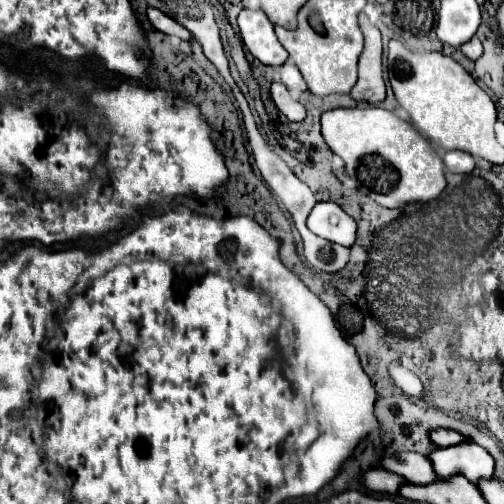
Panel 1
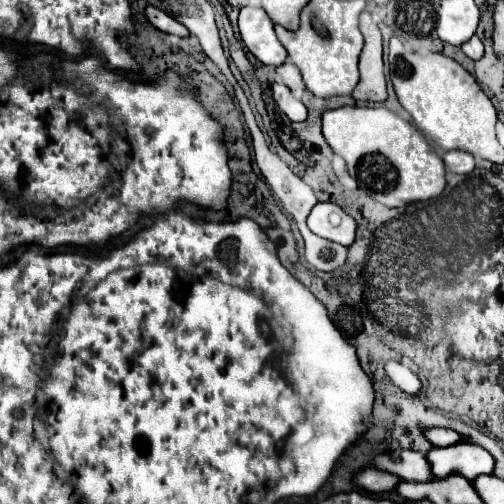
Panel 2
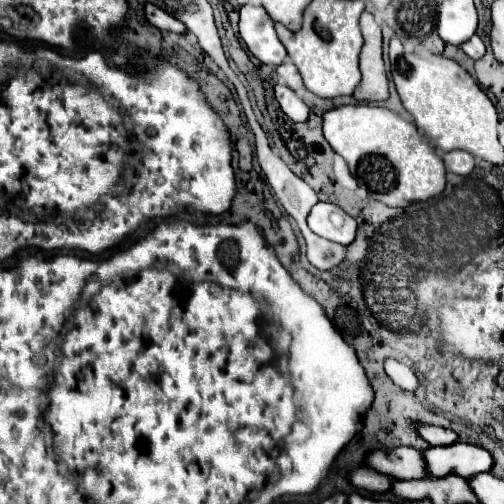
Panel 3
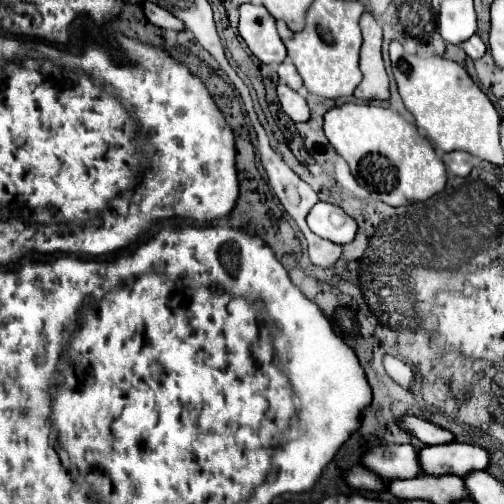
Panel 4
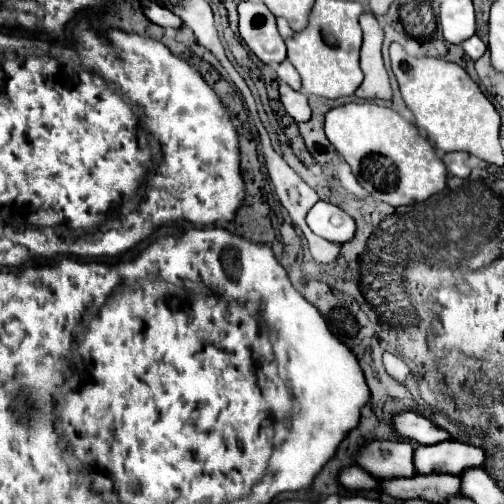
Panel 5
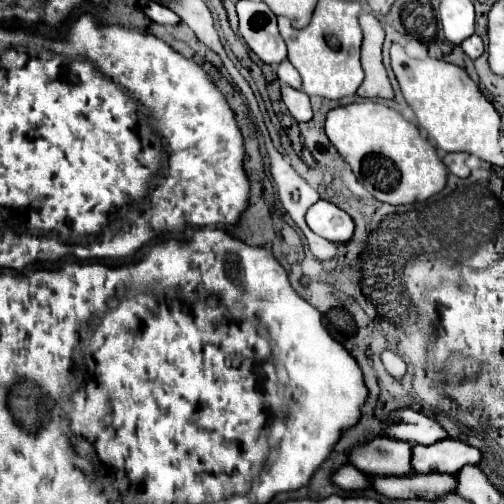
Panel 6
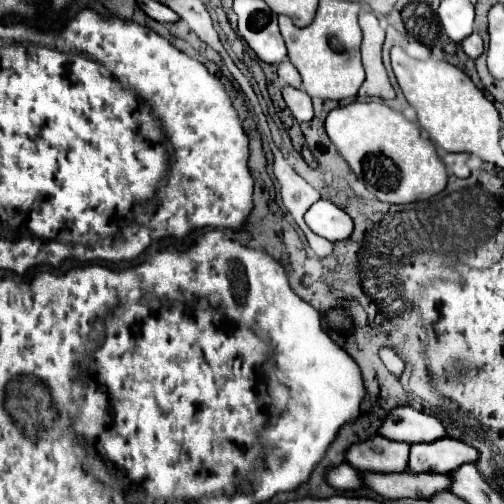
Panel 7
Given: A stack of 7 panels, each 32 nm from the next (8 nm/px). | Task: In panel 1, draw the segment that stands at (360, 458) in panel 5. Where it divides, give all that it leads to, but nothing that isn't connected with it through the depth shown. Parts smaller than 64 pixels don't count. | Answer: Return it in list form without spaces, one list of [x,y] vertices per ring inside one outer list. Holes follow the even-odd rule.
[[[404,452],[400,456],[390,456],[382,464],[386,470],[392,470],[394,474],[406,478],[412,484],[432,484],[438,480],[430,460],[422,454]]]

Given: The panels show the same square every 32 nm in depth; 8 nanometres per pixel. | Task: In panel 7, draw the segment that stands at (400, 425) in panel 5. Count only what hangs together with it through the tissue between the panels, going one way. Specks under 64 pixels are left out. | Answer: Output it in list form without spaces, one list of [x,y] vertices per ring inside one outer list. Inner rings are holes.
[[[400,406],[388,414],[380,434],[390,440],[402,440],[408,444],[430,444],[444,438],[446,430],[436,416],[422,414],[410,406]]]

